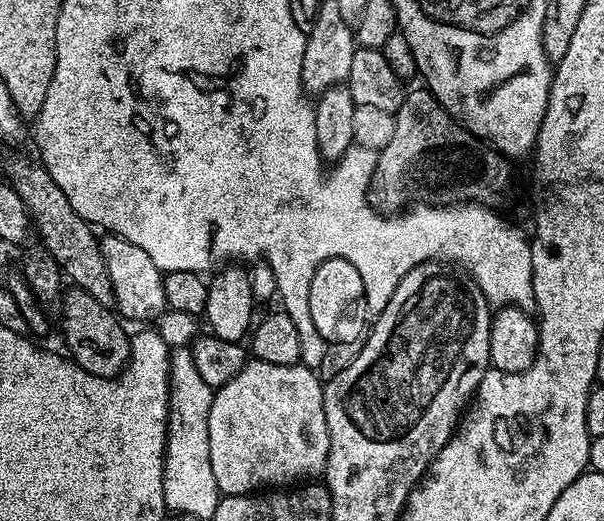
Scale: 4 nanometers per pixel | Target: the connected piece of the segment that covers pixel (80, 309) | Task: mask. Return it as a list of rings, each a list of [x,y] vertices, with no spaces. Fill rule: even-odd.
[[[67,289],[64,294],[64,306],[65,302],[66,315],[62,318],[62,334],[66,337],[67,348],[70,349],[69,357],[92,376],[119,377],[130,358],[131,339],[121,326],[123,323],[107,307],[92,300],[92,296],[88,296],[88,292],[83,290]]]

